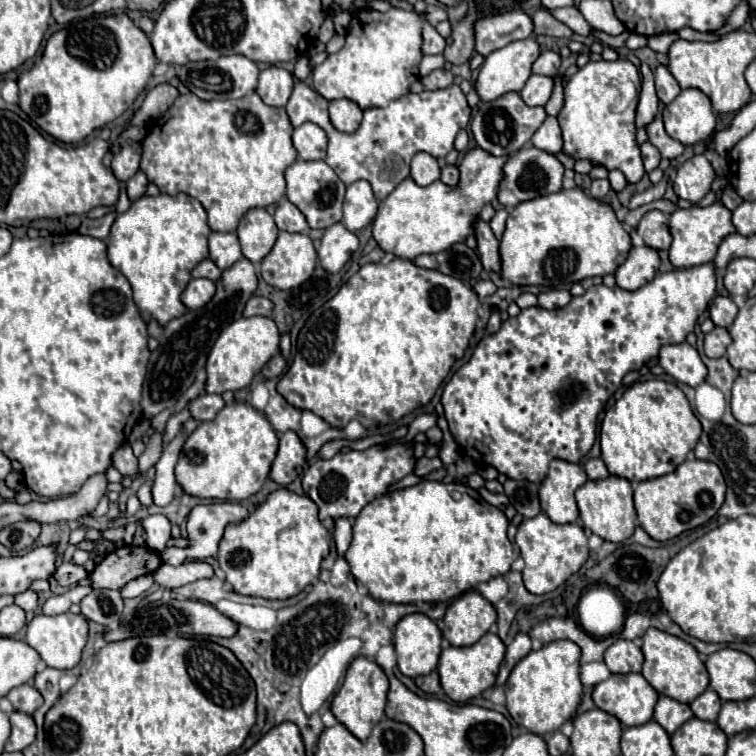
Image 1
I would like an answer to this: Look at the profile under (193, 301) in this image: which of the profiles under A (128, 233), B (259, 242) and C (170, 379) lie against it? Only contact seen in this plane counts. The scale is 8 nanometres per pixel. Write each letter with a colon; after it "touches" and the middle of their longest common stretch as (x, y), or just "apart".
A: touches (182, 294)
B: apart
C: touches (209, 301)

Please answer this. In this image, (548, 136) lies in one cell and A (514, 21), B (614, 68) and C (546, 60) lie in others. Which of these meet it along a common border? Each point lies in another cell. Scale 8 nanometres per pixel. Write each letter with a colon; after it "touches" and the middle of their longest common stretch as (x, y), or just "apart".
A: apart
B: touches (561, 133)
C: apart

